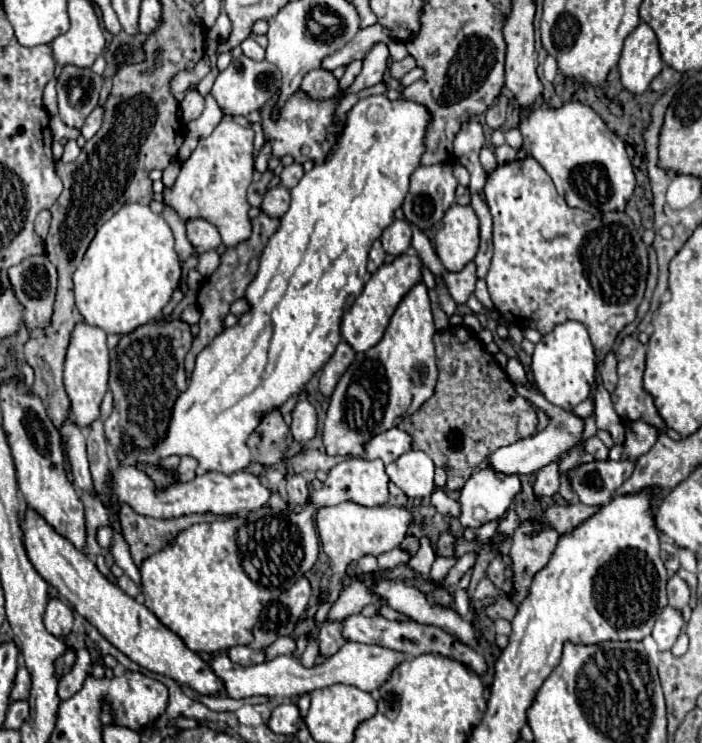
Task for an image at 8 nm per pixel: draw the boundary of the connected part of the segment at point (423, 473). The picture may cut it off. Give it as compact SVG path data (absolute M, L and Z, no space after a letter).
M411 450L387 464L385 470L391 482L395 482L409 498L425 498L431 496L435 490L435 464L425 452Z

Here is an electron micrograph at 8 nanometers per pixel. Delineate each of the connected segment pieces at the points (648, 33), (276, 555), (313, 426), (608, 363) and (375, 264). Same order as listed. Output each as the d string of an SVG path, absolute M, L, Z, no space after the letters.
M641 22L625 40L621 60L619 60L619 74L623 86L633 94L643 94L651 80L661 72L663 60L659 54L657 38L653 30Z
M309 502L303 512L293 514L285 510L271 510L267 506L223 522L193 524L189 530L173 538L163 550L147 558L141 566L141 588L145 606L173 630L193 652L223 652L231 646L249 646L253 642L253 626L259 620L261 608L277 600L297 578L301 578L317 560L319 538L313 526L315 506Z
M303 400L293 410L291 434L297 442L305 444L305 442L315 438L315 432L317 432L317 412L307 400Z
M609 352L605 356L601 376L603 376L603 386L607 388L607 392L613 392L615 386L617 386L617 358L615 358L613 352Z
M375 240L373 246L371 246L371 252L369 252L369 262L367 262L369 272L375 272L383 264L383 260L385 260L385 252L381 248L381 242Z

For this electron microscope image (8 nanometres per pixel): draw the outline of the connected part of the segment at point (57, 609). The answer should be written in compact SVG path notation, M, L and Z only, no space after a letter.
M53 598L47 602L43 624L47 632L51 632L57 638L65 638L71 632L73 626L73 610L59 598Z

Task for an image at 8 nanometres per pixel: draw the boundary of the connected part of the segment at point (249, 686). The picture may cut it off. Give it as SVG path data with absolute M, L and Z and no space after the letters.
M347 642L339 652L333 656L321 660L313 668L303 668L299 660L293 656L277 656L271 662L261 662L255 666L239 666L233 664L225 654L219 654L213 662L211 668L213 672L223 680L227 688L227 696L231 698L247 698L247 696L267 696L267 698L295 698L305 692L313 692L317 688L333 686L333 684L351 684L357 688L363 688L365 692L377 690L383 686L391 672L407 660L407 654L395 652L383 646L369 646L369 644L359 644L359 642Z

